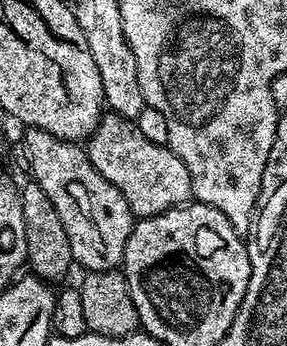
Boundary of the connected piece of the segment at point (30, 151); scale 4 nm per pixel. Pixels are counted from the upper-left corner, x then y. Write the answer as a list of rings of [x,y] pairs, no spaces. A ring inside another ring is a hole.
[[[26,129],[24,145],[27,147],[28,165],[27,170],[31,173],[32,181],[37,182],[39,188],[47,194],[47,199],[55,206],[59,219],[63,222],[63,229],[67,232],[70,240],[73,262],[82,266],[82,271],[92,272],[94,270],[115,270],[124,263],[127,240],[133,231],[135,215],[123,200],[123,192],[115,188],[91,164],[88,153],[78,143],[65,142],[61,138],[51,136],[51,132],[42,130]]]

